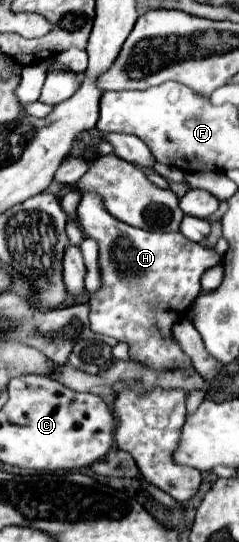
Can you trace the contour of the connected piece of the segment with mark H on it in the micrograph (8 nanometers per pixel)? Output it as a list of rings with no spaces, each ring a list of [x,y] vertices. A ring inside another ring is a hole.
[[[76,183],[76,193],[80,195],[76,219],[86,237],[92,237],[100,245],[100,269],[102,269],[102,287],[100,291],[90,295],[90,327],[94,333],[110,335],[118,341],[126,341],[130,345],[130,359],[140,363],[148,363],[156,369],[172,369],[172,367],[192,367],[190,359],[180,351],[178,343],[172,337],[172,325],[184,319],[190,303],[200,295],[200,275],[222,263],[222,255],[216,249],[208,249],[200,243],[192,243],[184,239],[180,233],[164,233],[164,231],[144,231],[132,225],[118,221],[104,207],[100,195],[84,191]]]

